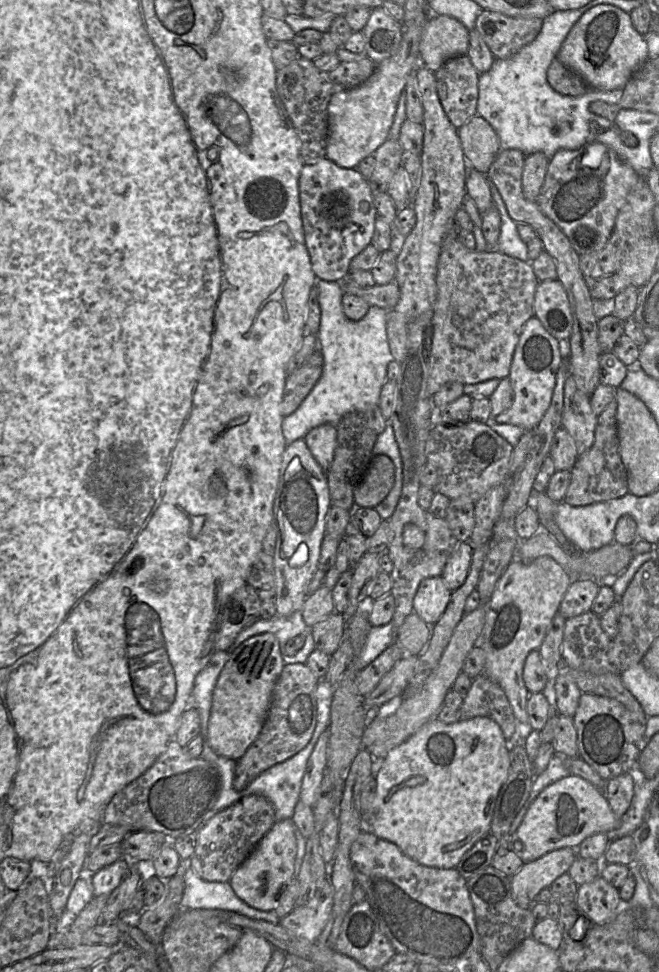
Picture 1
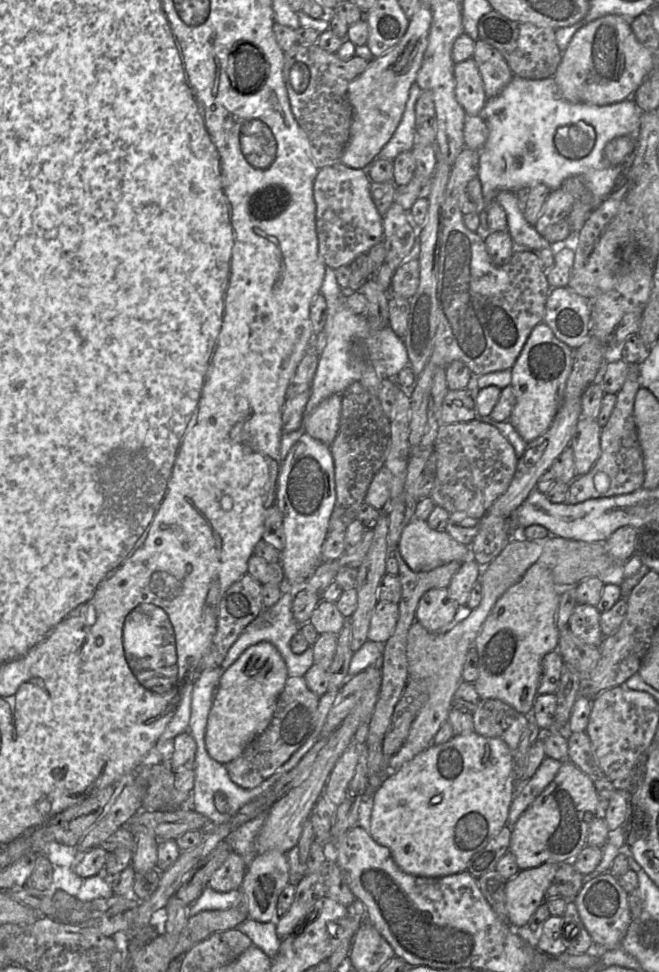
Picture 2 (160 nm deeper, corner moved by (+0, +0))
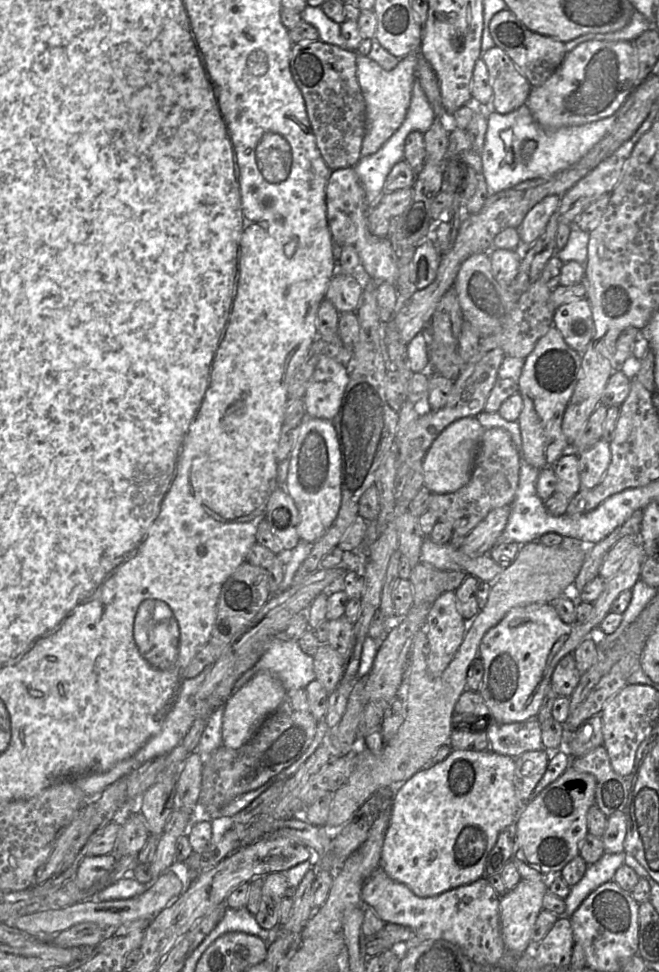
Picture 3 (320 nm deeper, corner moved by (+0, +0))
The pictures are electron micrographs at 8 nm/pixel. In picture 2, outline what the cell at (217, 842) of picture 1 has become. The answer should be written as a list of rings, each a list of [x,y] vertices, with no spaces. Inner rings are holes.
[[[231,852],[210,877],[208,887],[216,892],[239,890],[246,870],[246,860],[239,854]]]

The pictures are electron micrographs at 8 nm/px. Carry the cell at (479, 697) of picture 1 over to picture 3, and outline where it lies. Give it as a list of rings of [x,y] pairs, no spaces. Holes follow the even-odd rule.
[[[490,718],[486,734],[489,750],[512,758],[544,748],[541,727],[536,718],[508,724],[497,723]]]

